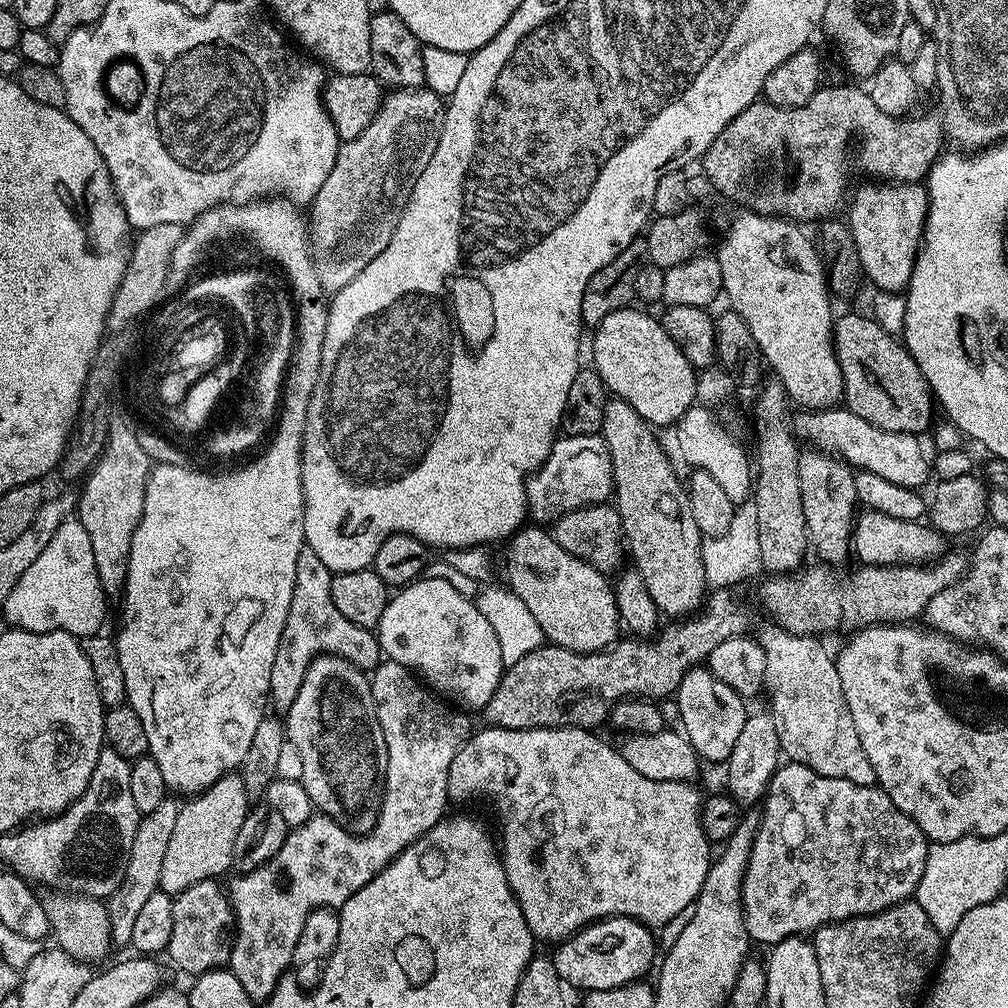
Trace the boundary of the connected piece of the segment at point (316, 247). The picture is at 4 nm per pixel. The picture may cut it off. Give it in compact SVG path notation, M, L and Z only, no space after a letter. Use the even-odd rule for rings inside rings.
M427 86L415 90L401 88L389 91L384 97L384 103L381 104L374 122L370 122L370 126L366 126L366 130L362 130L362 134L358 134L358 138L345 140L341 143L336 155L336 161L334 162L334 170L330 170L330 174L326 177L326 182L322 182L322 190L318 190L318 194L312 199L310 205L310 211L312 211L312 220L310 216L312 227L310 232L310 252L317 265L322 269L322 283L329 293L336 293L338 289L346 286L358 274L362 274L362 270L366 270L366 266L370 266L370 262L374 262L374 258L378 258L378 254L382 254L382 250L386 250L390 238L394 238L394 230L402 218L404 207L412 200L414 186L418 182L418 178L422 178L422 170L426 170L426 166L430 163L430 158L434 158L434 150L438 150L438 138L444 129L445 107L446 104L442 97L436 92L431 92Z

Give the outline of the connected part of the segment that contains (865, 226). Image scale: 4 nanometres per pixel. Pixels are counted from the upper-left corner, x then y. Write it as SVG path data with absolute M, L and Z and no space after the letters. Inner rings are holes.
M864 183L868 184L851 193L846 208L846 223L852 230L861 273L867 279L869 276L879 291L903 293L912 277L916 255L920 253L924 239L924 226L928 222L927 191L916 184Z

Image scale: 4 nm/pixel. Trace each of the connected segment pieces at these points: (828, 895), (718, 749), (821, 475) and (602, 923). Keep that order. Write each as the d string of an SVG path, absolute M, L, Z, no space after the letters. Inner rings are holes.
M795 762L781 763L768 784L766 799L763 801L764 814L759 817L753 848L750 850L749 862L745 870L744 885L741 898L744 904L745 926L748 936L757 945L771 946L778 942L801 934L815 933L824 924L835 924L837 920L849 920L855 916L869 916L872 912L880 912L895 904L902 904L915 893L918 882L922 878L922 870L926 866L926 858L930 841L919 826L909 816L902 814L879 786L871 784L855 784L837 776L823 776L810 770L804 764Z
M697 666L688 669L679 690L674 693L674 699L680 711L679 727L694 746L701 761L727 761L749 714L749 709L744 708L745 697L730 690L730 686L726 686L726 682L722 682L722 678L715 676L706 666Z
M815 450L801 455L798 462L801 483L802 510L805 511L805 524L811 547L821 556L823 563L837 566L847 556L853 555L852 535L858 519L858 490L852 465L843 460L821 454Z
M605 916L602 920L593 920L586 927L581 928L579 932L569 936L567 940L555 945L556 953L551 953L550 959L558 970L561 980L565 985L572 984L584 992L593 992L594 990L614 990L621 988L623 984L637 983L648 972L648 967L652 963L655 965L658 960L656 950L658 951L658 940L654 935L653 929L640 920L632 916Z

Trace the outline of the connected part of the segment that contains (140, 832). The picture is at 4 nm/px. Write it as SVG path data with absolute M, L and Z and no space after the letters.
M173 797L164 798L157 809L145 813L135 831L134 843L131 847L130 859L127 862L126 874L118 890L111 893L106 900L107 917L110 918L111 938L113 945L127 947L132 940L135 919L143 904L151 894L159 891L162 872L163 857L166 855L167 843L170 842L171 833L174 831L175 819L179 812L179 803Z

